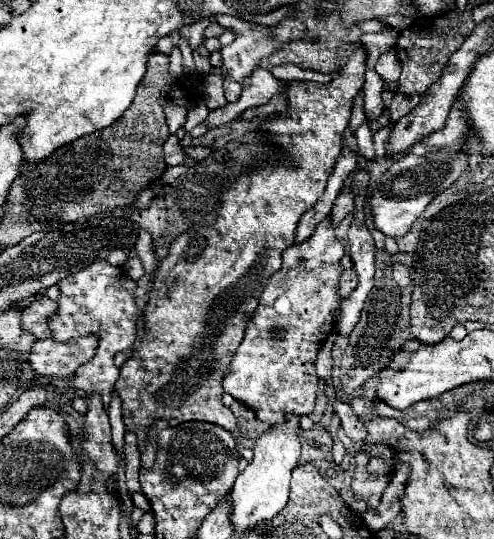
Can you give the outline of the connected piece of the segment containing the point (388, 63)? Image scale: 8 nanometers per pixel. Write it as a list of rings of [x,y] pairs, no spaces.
[[[390,50],[390,52],[384,52],[380,58],[378,58],[378,62],[376,62],[376,72],[380,74],[380,78],[388,84],[386,88],[388,90],[394,90],[396,88],[396,80],[398,80],[398,76],[400,76],[400,64],[398,64],[398,60],[396,60],[396,52],[394,50]]]

